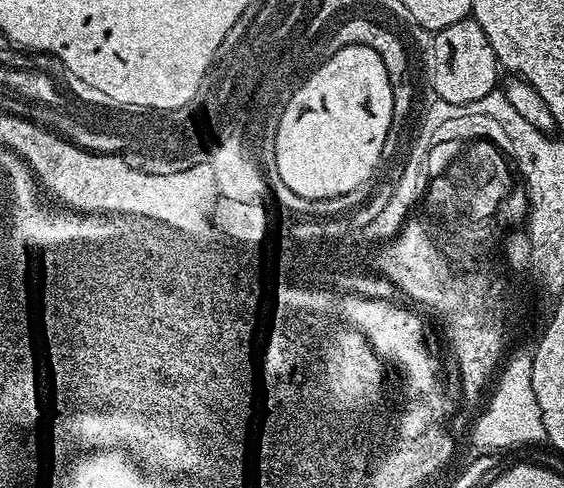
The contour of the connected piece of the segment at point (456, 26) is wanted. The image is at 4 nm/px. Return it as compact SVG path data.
M466 18L455 22L432 33L431 40L433 53L429 56L429 84L433 87L434 97L458 106L479 102L479 98L487 98L487 94L498 87L497 55L491 50L491 42L487 42L487 34L483 34L483 26L479 26L477 20Z

